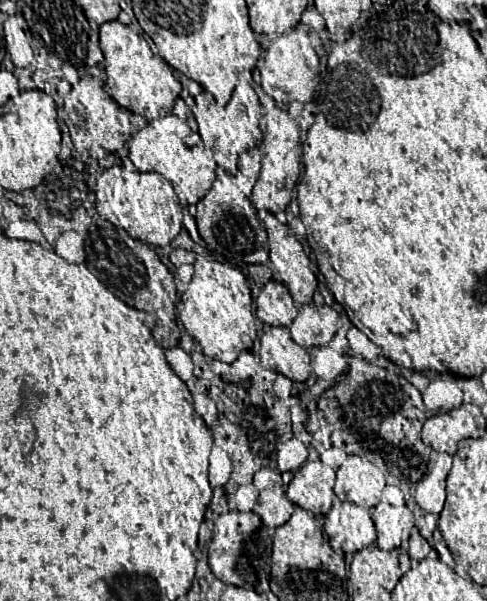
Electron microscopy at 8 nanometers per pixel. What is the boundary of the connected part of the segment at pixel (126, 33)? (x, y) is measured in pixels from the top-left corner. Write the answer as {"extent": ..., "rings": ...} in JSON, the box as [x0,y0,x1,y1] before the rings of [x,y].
{"extent":[98,21,182,121],"rings":[[[108,21],[100,25],[98,47],[104,55],[104,75],[107,93],[120,107],[138,113],[146,121],[156,119],[172,109],[174,99],[178,97],[182,85],[174,77],[168,63],[160,57],[154,57],[144,37],[134,33],[130,27],[120,25],[118,21]]]}

